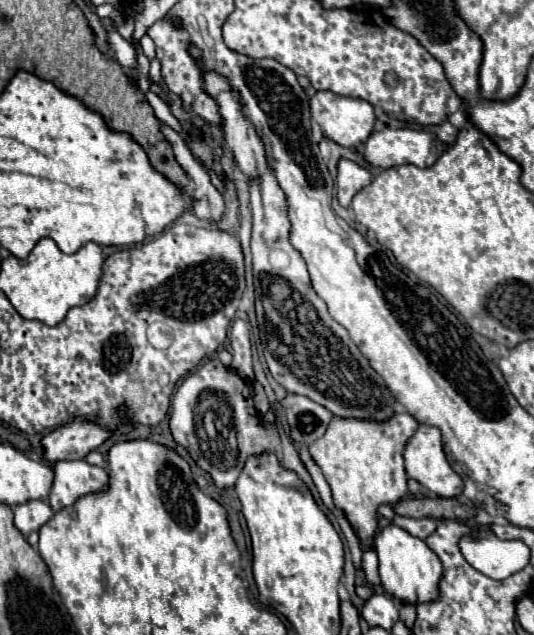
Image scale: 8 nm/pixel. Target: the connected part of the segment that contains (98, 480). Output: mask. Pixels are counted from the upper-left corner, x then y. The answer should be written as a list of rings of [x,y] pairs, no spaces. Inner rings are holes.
[[[85,459],[59,461],[53,471],[55,479],[49,495],[49,505],[53,511],[69,507],[77,501],[77,497],[93,493],[93,489],[101,489],[101,485],[105,485],[105,469],[91,465]]]

